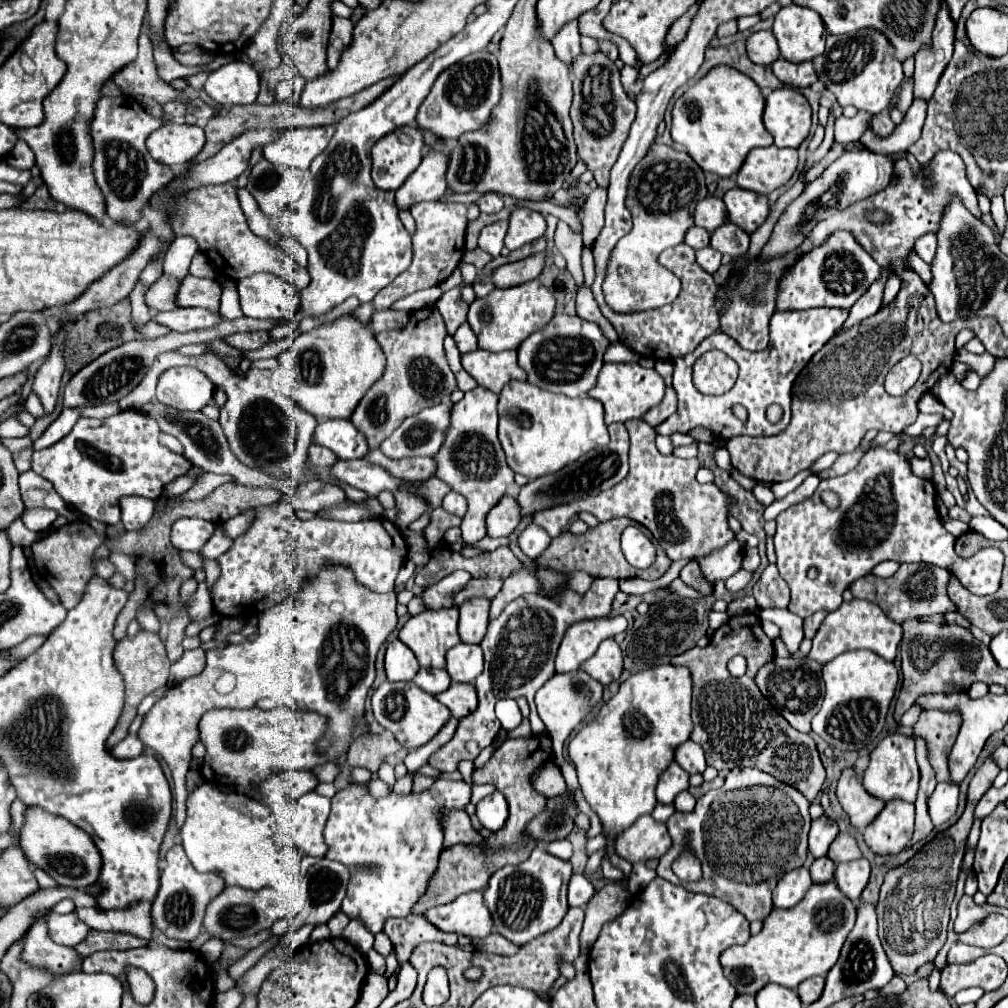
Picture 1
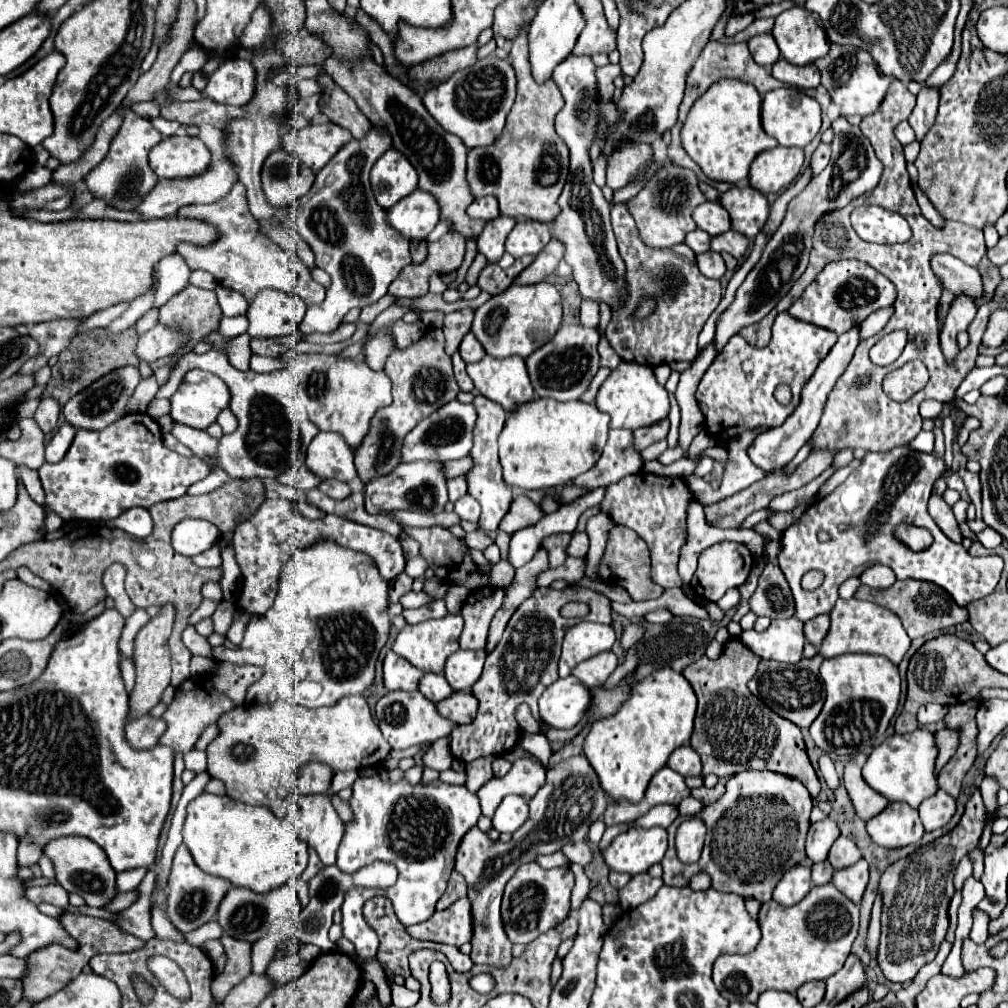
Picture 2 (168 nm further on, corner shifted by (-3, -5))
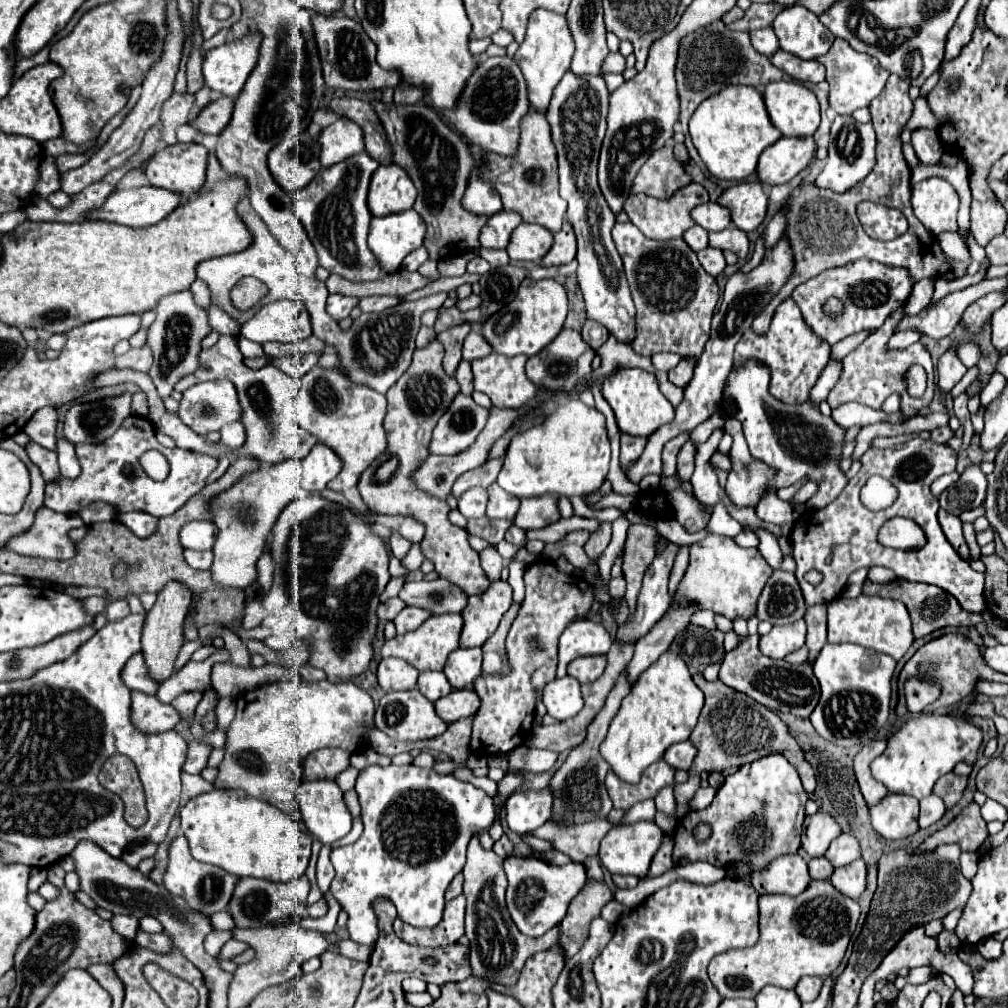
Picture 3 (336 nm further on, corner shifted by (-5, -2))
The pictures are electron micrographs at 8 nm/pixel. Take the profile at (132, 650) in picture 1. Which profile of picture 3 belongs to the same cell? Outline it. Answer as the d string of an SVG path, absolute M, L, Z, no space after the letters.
M167 582L165 588L157 594L157 602L153 604L153 608L147 612L141 644L143 644L145 662L149 666L149 674L159 684L171 676L175 658L179 654L179 648L185 644L183 620L185 620L185 614L187 614L191 598L193 598L193 592L185 584L181 584L181 582Z

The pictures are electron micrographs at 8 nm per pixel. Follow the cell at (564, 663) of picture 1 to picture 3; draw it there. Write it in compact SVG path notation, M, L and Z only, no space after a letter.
M573 622L565 628L559 638L559 668L557 674L565 676L565 668L571 660L579 656L593 656L593 654L607 654L613 640L609 632L595 622Z

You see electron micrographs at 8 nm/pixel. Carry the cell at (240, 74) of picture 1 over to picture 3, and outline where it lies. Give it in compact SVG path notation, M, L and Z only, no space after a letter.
M251 32L239 40L227 40L225 44L209 50L203 60L203 76L211 90L235 98L259 58L261 34Z

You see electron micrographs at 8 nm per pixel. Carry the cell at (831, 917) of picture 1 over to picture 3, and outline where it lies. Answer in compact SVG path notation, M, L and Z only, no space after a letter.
M811 880L799 896L759 896L761 936L757 944L717 954L707 968L709 980L719 990L721 998L755 998L755 994L767 984L793 988L805 974L827 978L843 960L851 934L857 926L857 918L857 902L837 892L829 880Z

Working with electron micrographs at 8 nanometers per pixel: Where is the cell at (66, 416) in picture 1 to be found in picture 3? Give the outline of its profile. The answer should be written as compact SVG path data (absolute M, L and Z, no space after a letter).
M61 438L57 442L57 454L59 454L59 468L61 468L61 476L63 478L77 478L81 474L81 466L75 454L75 446L69 446L69 442L65 442L65 438Z

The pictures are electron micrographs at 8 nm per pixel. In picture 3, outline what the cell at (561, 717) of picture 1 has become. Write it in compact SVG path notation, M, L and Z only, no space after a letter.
M557 678L551 680L543 688L543 704L547 708L547 714L555 720L567 720L579 714L583 708L583 698L579 690L579 682L575 678Z

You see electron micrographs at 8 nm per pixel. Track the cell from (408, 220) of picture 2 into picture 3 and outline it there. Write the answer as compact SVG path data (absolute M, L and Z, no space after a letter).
M415 210L405 214L391 214L389 218L373 218L369 226L369 250L373 250L379 268L385 274L393 274L401 268L407 254L423 246L425 222Z

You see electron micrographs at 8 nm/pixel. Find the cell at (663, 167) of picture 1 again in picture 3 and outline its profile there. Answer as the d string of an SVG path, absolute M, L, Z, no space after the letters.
M691 182L689 186L683 186L681 190L677 190L671 198L667 200L657 200L657 198L651 198L651 196L645 196L645 194L631 194L627 200L625 200L625 212L629 216L629 220L651 240L673 240L673 238L679 238L687 228L695 226L695 222L691 220L689 212L697 206L697 204L703 204L707 202L709 196L707 196L707 190L697 184L697 182Z

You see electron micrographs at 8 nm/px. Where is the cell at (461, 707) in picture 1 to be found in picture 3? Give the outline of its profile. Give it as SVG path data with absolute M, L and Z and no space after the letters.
M463 688L463 690L453 690L447 696L439 698L435 702L435 710L441 716L441 720L445 720L447 724L457 722L461 718L473 716L479 710L481 700L477 698L473 688Z

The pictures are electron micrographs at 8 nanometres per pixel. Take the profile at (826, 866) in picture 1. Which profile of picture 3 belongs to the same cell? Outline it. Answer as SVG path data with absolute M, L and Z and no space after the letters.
M823 856L811 858L811 862L809 862L809 874L811 874L811 878L829 878L833 874L833 866Z

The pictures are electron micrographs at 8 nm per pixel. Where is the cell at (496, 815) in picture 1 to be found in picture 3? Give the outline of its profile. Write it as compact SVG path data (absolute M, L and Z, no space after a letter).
M549 788L515 792L507 800L507 824L517 834L537 830L551 818L551 812L553 792Z

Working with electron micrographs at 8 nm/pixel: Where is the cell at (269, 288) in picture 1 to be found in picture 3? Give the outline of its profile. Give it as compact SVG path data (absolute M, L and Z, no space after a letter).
M299 302L265 304L249 322L241 326L241 334L257 344L265 342L303 342L311 336L311 320Z

